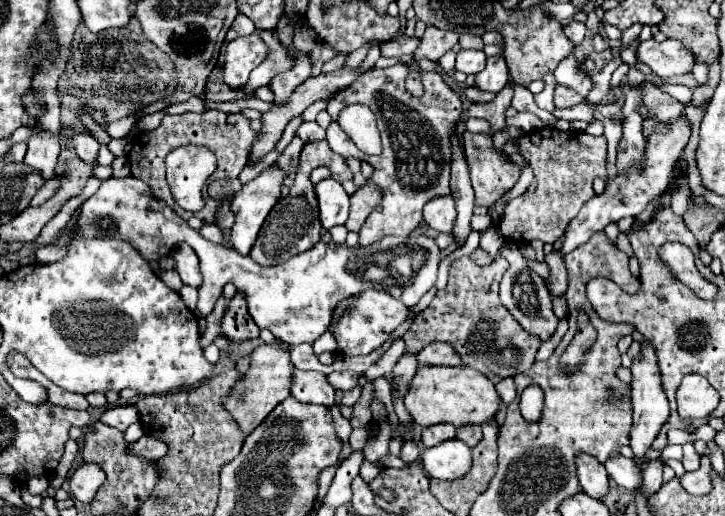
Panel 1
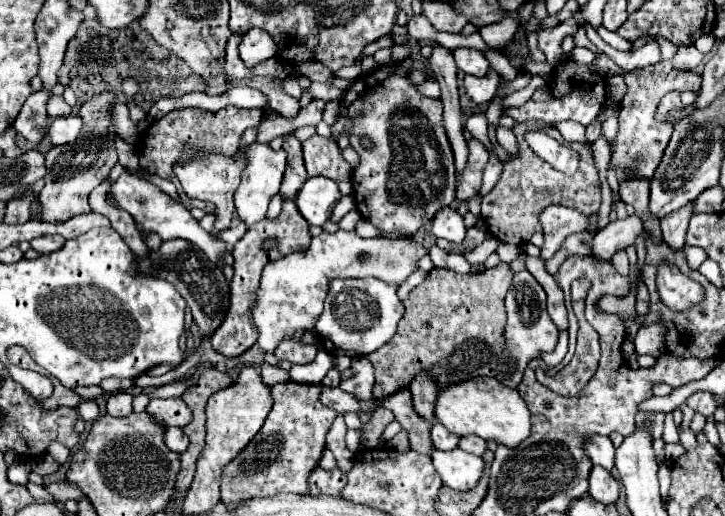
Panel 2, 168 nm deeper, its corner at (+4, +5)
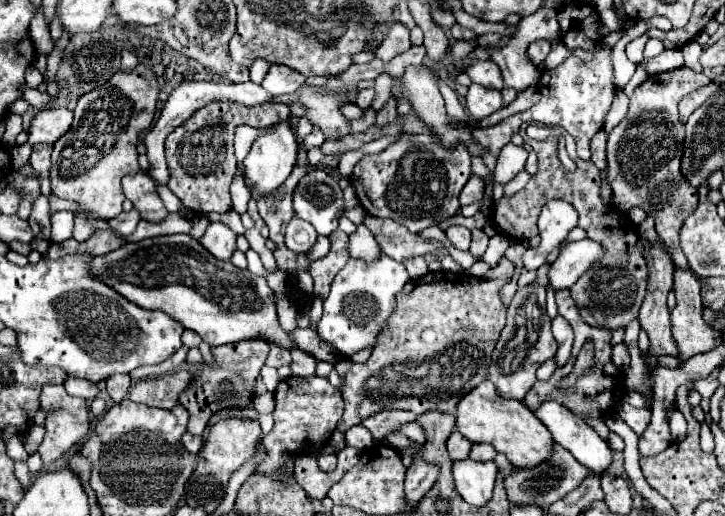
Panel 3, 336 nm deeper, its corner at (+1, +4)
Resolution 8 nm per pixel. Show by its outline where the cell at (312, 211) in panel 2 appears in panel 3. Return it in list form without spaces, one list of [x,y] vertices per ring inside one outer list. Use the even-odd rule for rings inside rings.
[[[317,168],[307,172],[295,186],[293,210],[301,220],[307,220],[317,234],[329,236],[337,230],[339,218],[345,212],[339,178]]]

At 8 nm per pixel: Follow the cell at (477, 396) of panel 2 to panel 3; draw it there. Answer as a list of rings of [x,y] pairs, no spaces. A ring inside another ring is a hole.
[[[483,380],[477,388],[473,388],[473,392],[461,398],[457,410],[457,430],[473,444],[485,442],[495,446],[495,450],[505,454],[515,468],[535,468],[547,462],[555,444],[549,430],[529,408],[525,408],[521,400],[497,396],[489,380]]]

